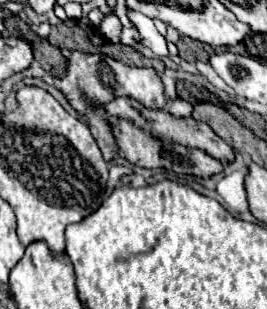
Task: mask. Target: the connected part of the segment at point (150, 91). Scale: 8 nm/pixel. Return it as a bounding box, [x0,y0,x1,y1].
[55,52,165,162]

